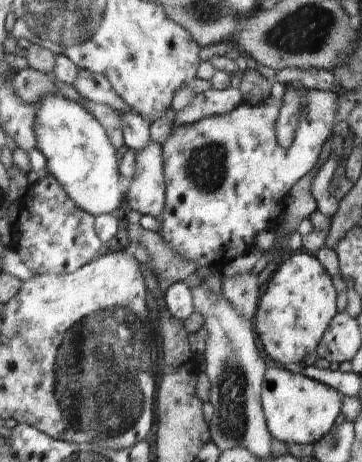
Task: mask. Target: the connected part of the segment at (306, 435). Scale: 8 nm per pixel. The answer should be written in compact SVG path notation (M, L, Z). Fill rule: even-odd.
M285 367L267 368L261 386L261 405L269 433L286 444L318 442L334 428L344 398L335 388L316 382L302 373L292 373Z

